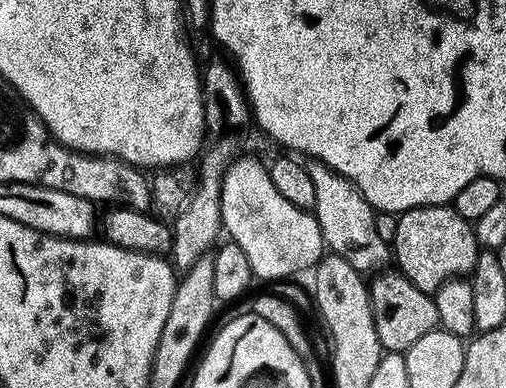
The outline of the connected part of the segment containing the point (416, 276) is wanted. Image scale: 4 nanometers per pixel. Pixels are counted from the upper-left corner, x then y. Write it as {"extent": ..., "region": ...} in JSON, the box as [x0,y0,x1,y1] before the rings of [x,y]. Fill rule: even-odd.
{"extent":[392,205,480,295],"region":[[[422,205],[418,209],[410,209],[401,214],[396,223],[396,235],[392,242],[392,257],[398,260],[397,268],[416,288],[427,295],[438,292],[443,283],[451,279],[461,278],[474,272],[474,264],[478,261],[480,242],[475,226],[465,221],[450,205]]]}

